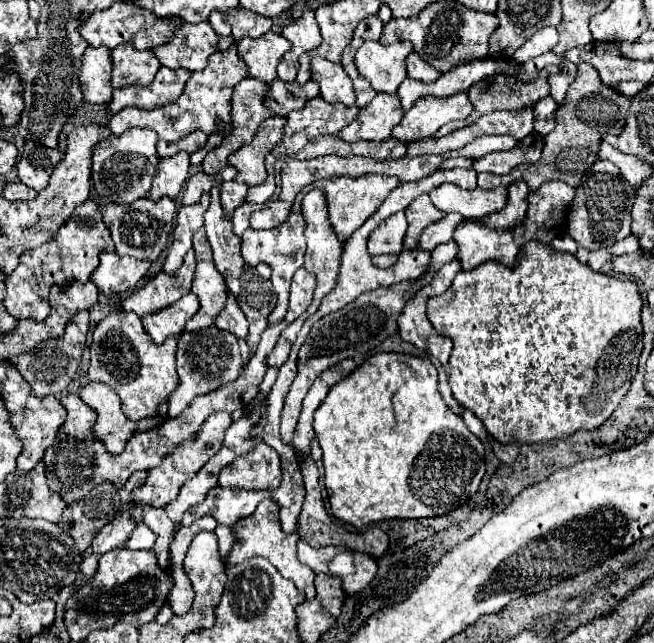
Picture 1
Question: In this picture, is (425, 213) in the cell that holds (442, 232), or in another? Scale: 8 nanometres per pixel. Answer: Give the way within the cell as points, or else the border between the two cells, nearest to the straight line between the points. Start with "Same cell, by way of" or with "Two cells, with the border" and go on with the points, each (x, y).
Two cells, with the border (416, 249), (423, 230), (427, 229), (427, 226), (442, 220), (447, 213)

